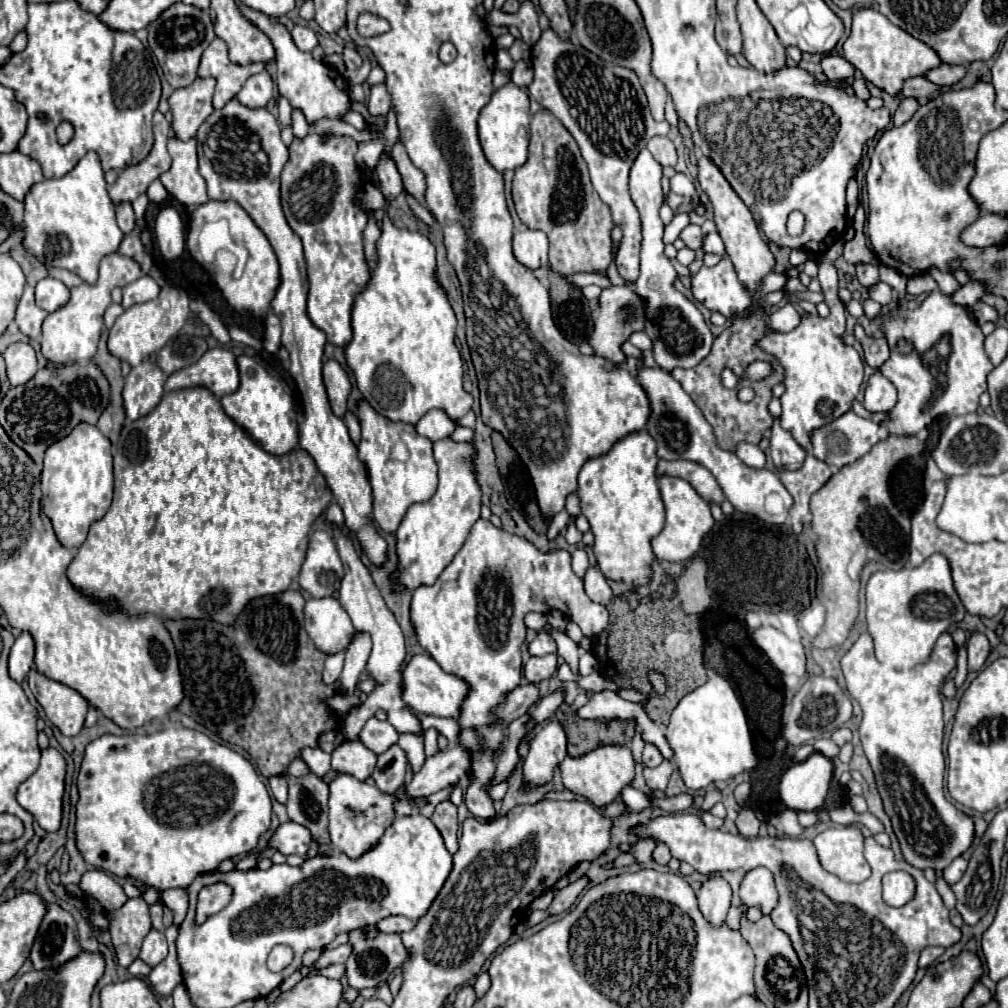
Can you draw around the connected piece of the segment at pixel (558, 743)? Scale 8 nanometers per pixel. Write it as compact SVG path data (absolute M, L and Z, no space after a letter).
M552 718L530 742L530 750L524 760L524 782L548 782L552 778L552 772L566 758L566 754L566 732L562 724Z

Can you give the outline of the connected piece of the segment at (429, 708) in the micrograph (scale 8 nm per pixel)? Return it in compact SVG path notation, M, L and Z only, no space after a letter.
M430 654L414 656L404 668L404 696L402 698L418 714L458 720L460 708L462 708L464 698L468 696L468 690L470 686L466 684L466 680L444 672Z

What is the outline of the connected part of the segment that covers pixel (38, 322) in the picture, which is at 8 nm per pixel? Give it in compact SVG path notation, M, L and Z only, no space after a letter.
M26 286L24 294L18 302L18 310L16 310L16 324L18 324L20 332L30 338L38 338L42 334L42 322L46 316L48 316L48 312L38 308L34 302L34 288Z

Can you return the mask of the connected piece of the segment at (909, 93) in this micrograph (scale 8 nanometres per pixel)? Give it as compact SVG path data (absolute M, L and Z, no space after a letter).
M916 76L916 78L908 78L904 80L904 86L902 86L902 92L900 92L900 98L922 98L922 96L932 96L934 92L938 92L940 86L924 80L922 76Z

